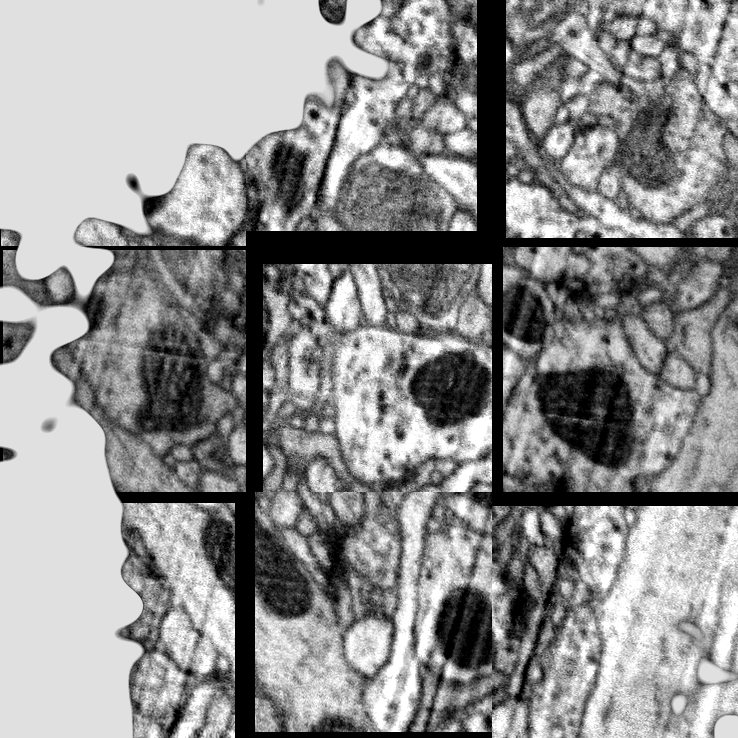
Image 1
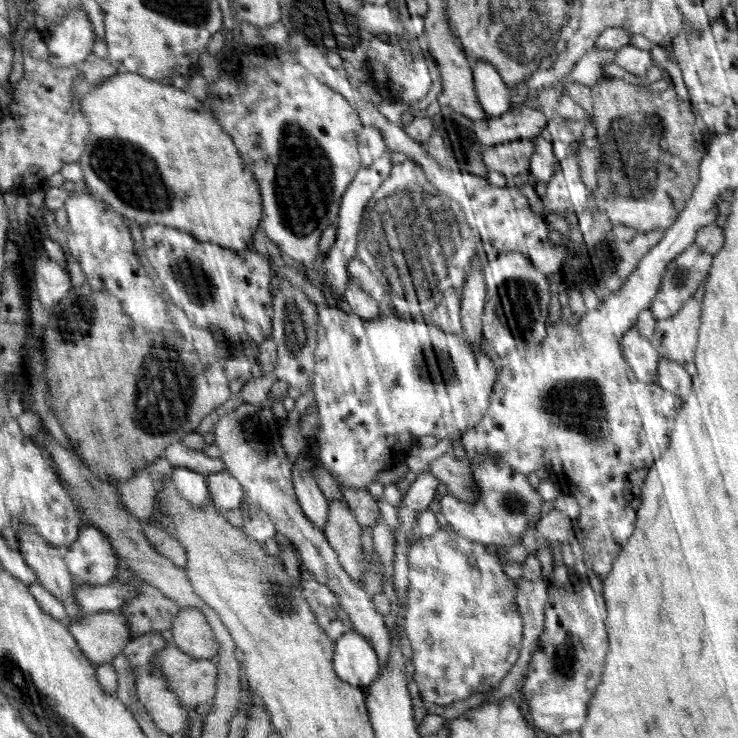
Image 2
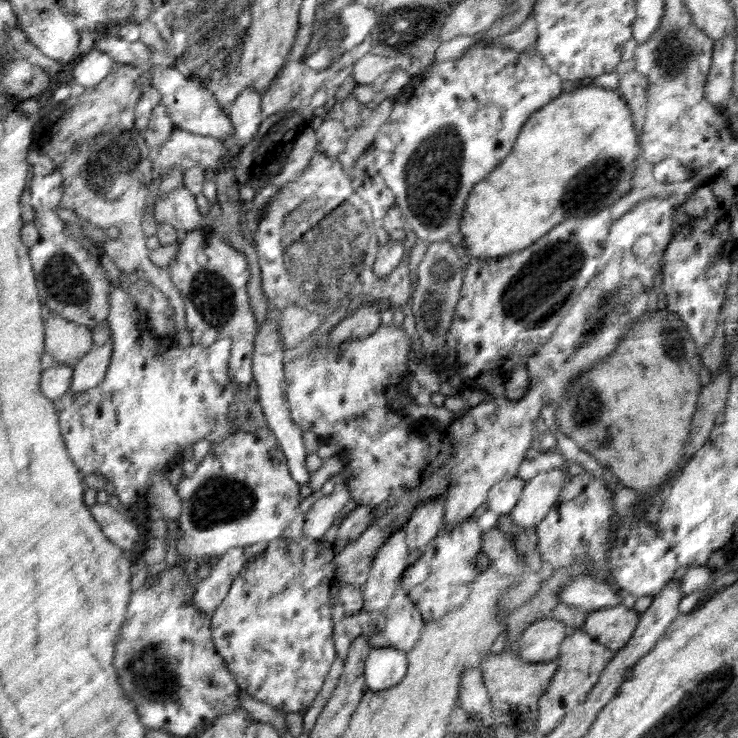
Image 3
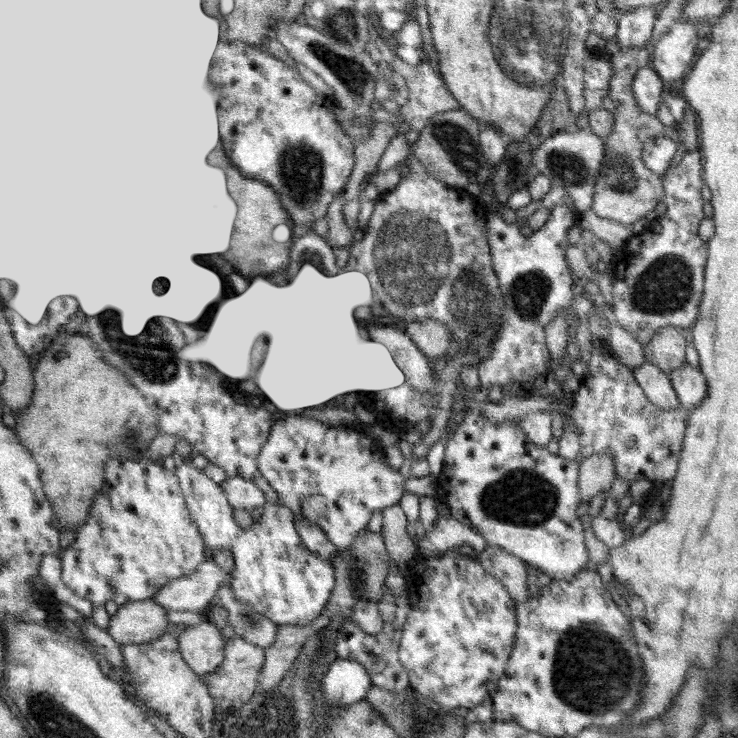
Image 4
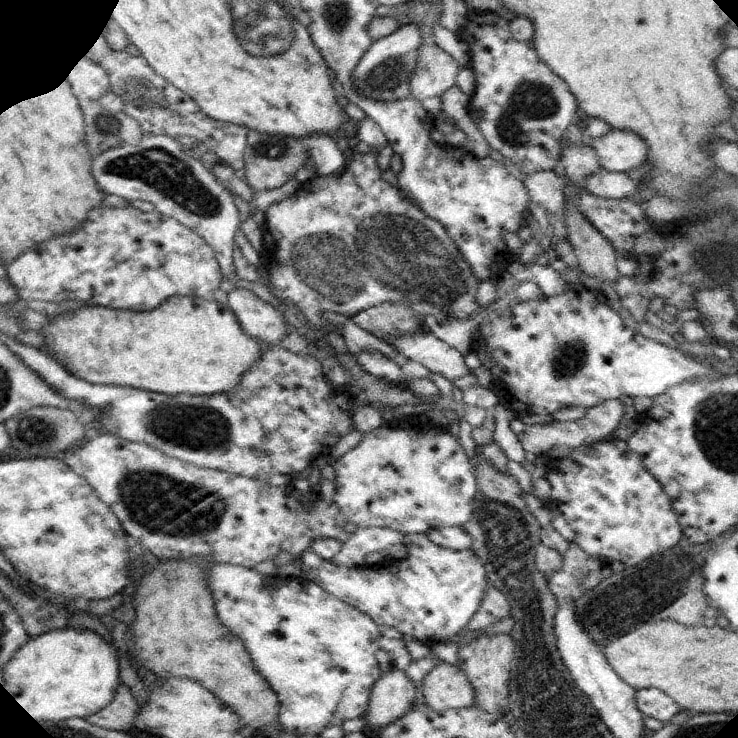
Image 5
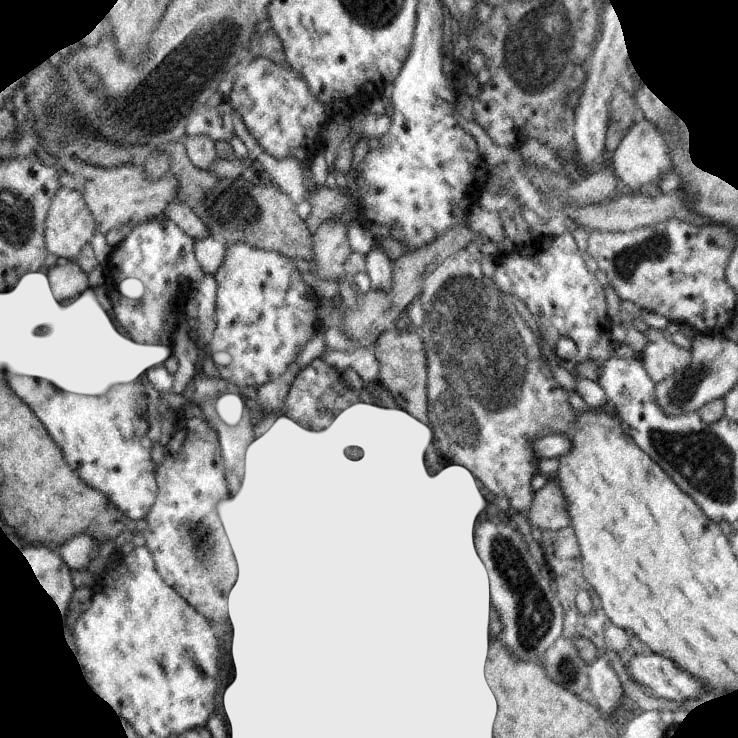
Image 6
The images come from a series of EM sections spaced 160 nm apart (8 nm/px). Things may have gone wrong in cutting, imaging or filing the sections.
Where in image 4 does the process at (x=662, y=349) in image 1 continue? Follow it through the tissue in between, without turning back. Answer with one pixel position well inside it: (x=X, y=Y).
(x=657, y=384)

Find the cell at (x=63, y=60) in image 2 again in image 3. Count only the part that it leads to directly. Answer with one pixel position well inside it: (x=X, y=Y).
(x=649, y=1)

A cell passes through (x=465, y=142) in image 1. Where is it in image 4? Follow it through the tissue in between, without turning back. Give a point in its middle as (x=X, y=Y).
(x=573, y=160)

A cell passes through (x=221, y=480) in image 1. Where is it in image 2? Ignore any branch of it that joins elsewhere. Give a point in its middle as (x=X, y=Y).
(x=226, y=493)

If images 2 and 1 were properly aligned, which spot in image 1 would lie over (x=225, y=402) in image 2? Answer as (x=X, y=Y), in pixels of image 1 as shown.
(x=227, y=406)

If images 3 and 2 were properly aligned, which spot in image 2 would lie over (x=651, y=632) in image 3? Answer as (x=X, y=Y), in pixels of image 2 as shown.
(x=86, y=632)

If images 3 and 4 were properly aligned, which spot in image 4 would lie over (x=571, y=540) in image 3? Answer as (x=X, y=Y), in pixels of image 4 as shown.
(x=166, y=540)

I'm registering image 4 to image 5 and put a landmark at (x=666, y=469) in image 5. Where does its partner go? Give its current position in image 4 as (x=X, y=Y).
(x=516, y=646)

